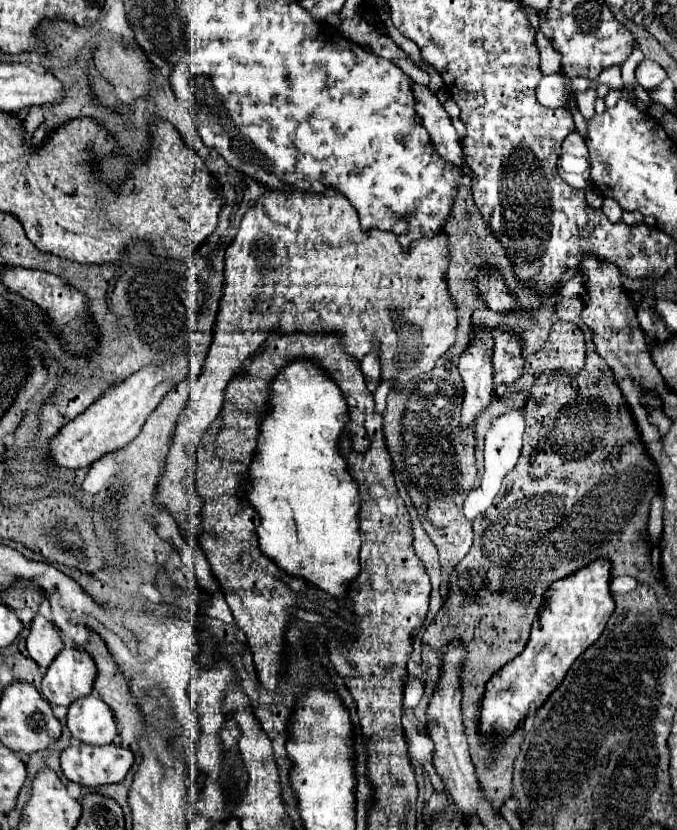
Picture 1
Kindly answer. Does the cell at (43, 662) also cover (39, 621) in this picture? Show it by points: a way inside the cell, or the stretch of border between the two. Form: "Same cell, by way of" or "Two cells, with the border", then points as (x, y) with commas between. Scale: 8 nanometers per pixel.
Same cell, by way of (44, 658)

